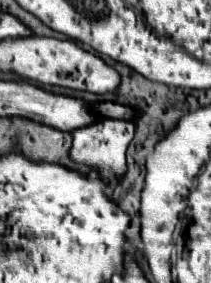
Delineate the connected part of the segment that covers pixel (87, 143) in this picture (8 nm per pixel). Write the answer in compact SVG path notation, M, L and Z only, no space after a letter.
M102 119L94 123L94 127L82 127L82 131L72 131L72 149L70 157L76 163L90 165L96 175L102 175L102 179L110 179L112 185L118 183L118 179L124 175L126 165L124 165L124 153L134 139L136 125L132 121L126 123L110 123L110 121L126 121L126 119Z

